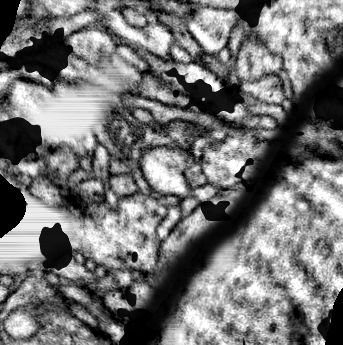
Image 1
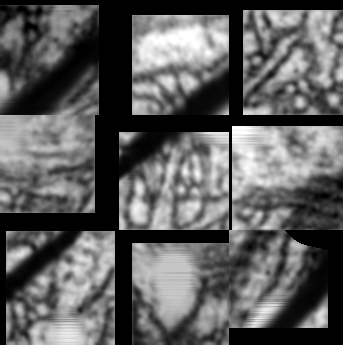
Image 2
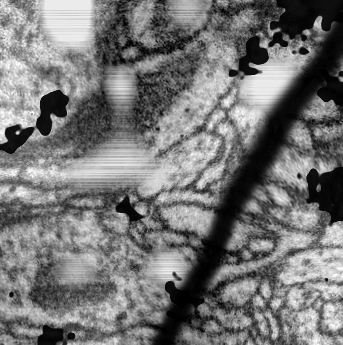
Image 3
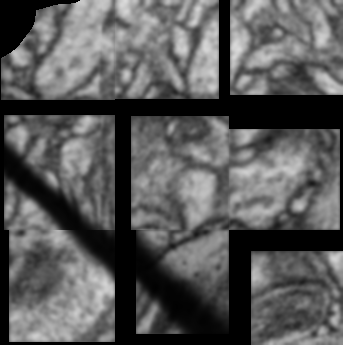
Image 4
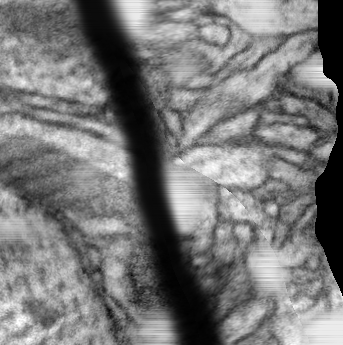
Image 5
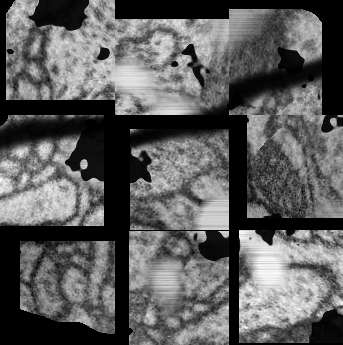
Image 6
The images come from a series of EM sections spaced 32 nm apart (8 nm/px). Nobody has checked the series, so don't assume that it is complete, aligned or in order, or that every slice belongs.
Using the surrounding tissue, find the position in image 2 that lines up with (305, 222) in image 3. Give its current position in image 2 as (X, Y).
(195, 212)

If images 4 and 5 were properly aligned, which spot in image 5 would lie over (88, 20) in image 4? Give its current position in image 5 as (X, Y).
(290, 14)

